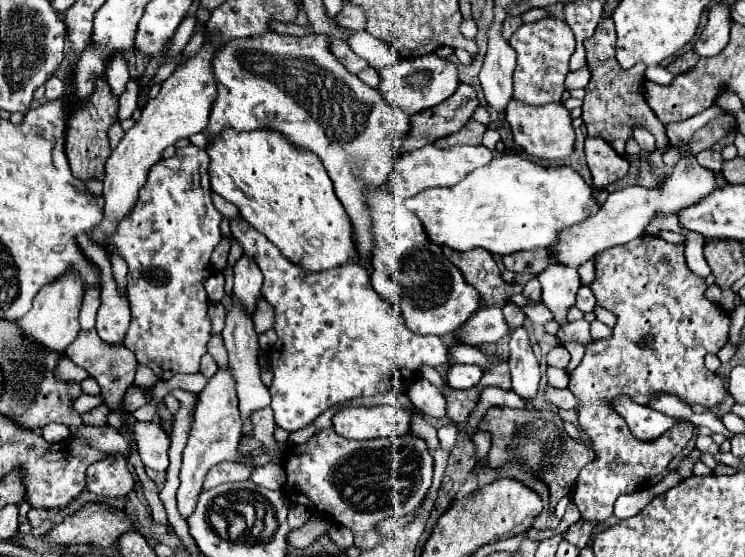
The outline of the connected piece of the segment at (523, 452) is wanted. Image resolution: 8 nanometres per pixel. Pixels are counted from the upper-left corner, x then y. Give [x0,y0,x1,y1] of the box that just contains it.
[478,407,594,505]

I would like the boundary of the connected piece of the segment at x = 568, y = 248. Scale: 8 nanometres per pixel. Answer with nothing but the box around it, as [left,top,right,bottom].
[552,157,722,267]

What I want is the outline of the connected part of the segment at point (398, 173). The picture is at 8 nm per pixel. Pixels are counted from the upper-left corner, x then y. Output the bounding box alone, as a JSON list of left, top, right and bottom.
[390,144,496,199]

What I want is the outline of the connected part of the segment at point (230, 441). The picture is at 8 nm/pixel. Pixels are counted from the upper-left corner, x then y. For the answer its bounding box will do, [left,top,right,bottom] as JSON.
[178,367,242,519]

